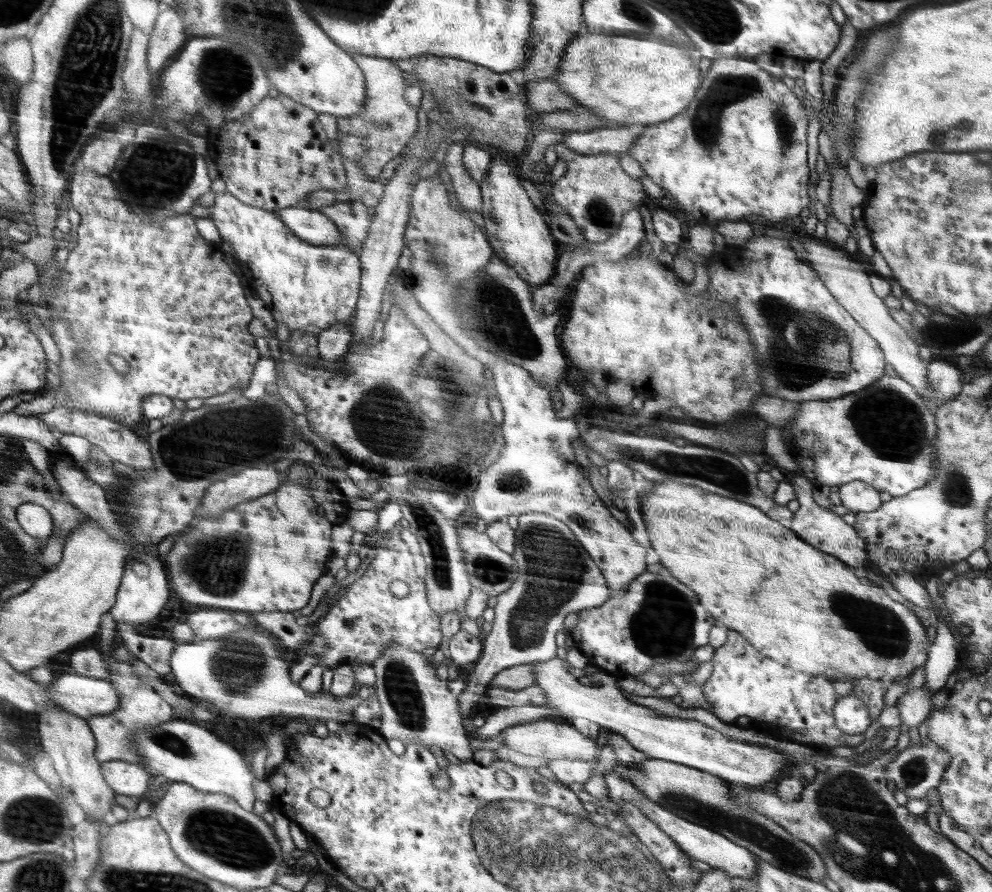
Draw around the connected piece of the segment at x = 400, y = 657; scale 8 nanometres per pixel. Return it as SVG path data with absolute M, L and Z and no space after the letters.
M391 642L372 665L376 674L375 694L382 710L379 729L384 738L397 738L404 745L438 746L455 761L473 758L468 725L462 718L458 699L450 694L446 681L438 680L436 670L421 652Z

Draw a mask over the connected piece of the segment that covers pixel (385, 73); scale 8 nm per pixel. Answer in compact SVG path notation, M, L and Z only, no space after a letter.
M356 53L352 54L352 57L356 60L358 67L365 73L368 92L361 113L350 117L337 117L337 139L342 139L346 135L358 135L358 137L366 139L365 153L361 156L361 159L357 160L357 164L363 170L365 176L370 179L378 179L382 170L386 170L386 166L390 166L390 160L396 158L402 152L402 148L406 146L410 136L416 132L418 116L416 116L416 110L412 110L406 104L406 100L402 98L402 92L404 92L408 82L404 84L402 72L392 64L392 60Z

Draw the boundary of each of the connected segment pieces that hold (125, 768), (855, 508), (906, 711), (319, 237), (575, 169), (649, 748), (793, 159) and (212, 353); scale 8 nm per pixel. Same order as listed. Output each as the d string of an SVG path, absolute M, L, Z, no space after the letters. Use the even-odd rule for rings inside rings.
M114 759L102 763L101 768L106 784L114 792L126 796L140 796L146 792L146 769L138 763Z
M864 481L848 482L839 488L842 506L850 510L850 519L856 513L873 512L883 503L880 500L880 492Z
M920 687L909 693L904 693L896 704L903 728L918 727L927 719L932 710L931 698L934 692Z
M288 207L276 211L281 221L294 234L315 245L340 245L341 232L324 213L306 207Z
M560 144L554 145L557 158L566 162L566 171L550 189L556 204L576 223L585 240L604 242L621 226L624 214L638 208L644 198L640 180L628 176L620 166L619 158L610 153L582 154Z
M557 656L542 662L532 662L536 684L544 690L546 702L554 705L555 713L572 720L580 717L596 722L604 731L613 732L617 736L624 737L634 748L645 752L650 759L677 762L677 764L689 768L706 771L708 774L720 777L725 782L735 783L739 786L745 786L745 788L766 784L772 778L776 778L787 766L786 756L769 747L729 737L695 719L658 715L651 708L630 702L618 687L618 675L605 676L605 681L600 687L581 684L574 675L568 672L564 662L567 661L559 659Z
M720 57L713 60L712 66L706 71L704 81L701 82L700 89L696 96L684 112L669 121L660 122L654 125L646 125L642 135L638 136L636 143L629 150L628 154L640 163L644 174L650 176L654 184L664 188L672 198L678 202L687 212L689 219L696 219L701 223L709 223L714 220L737 221L748 214L758 214L768 218L768 220L782 220L782 218L794 217L800 214L800 211L808 206L810 199L808 196L809 169L807 161L807 130L808 113L802 102L792 92L788 85L785 85L779 78L775 78L759 68L753 59Z
M77 169L73 173L72 180L69 181L68 191L72 208L81 216L78 231L76 232L78 236L71 245L71 251L67 261L63 264L63 270L56 275L56 279L59 282L57 282L55 290L51 292L49 298L43 301L52 321L50 332L52 332L60 351L61 361L58 366L64 391L48 386L44 391L36 394L32 400L21 402L18 406L15 406L12 411L17 415L38 414L48 412L58 405L66 405L68 408L75 408L79 411L96 413L97 415L102 414L102 416L115 420L125 427L131 427L142 416L141 402L145 396L165 394L170 398L179 398L187 401L193 398L205 399L218 394L226 394L232 388L240 388L240 386L248 388L256 363L260 358L258 350L254 346L254 338L252 338L248 330L252 320L252 312L250 312L250 306L246 304L246 296L242 292L244 286L240 286L236 274L230 270L230 266L222 258L220 243L204 240L198 233L196 225L194 225L195 217L189 213L165 218L162 221L149 221L148 219L140 218L138 214L134 214L130 210L130 206L126 204L122 194L119 193L118 186L114 184L108 175L101 175L96 171L86 169L82 171ZM109 354L117 354L124 357L129 364L129 371L126 374L120 374L117 370L114 370L107 361Z

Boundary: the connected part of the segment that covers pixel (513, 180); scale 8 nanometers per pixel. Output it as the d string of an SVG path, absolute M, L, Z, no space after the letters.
M498 156L491 158L489 171L485 179L479 183L483 198L480 213L485 220L486 232L493 253L526 280L529 290L535 291L548 285L554 276L556 266L556 246L550 231L536 206L530 202L528 194L522 190L516 174L510 166Z

